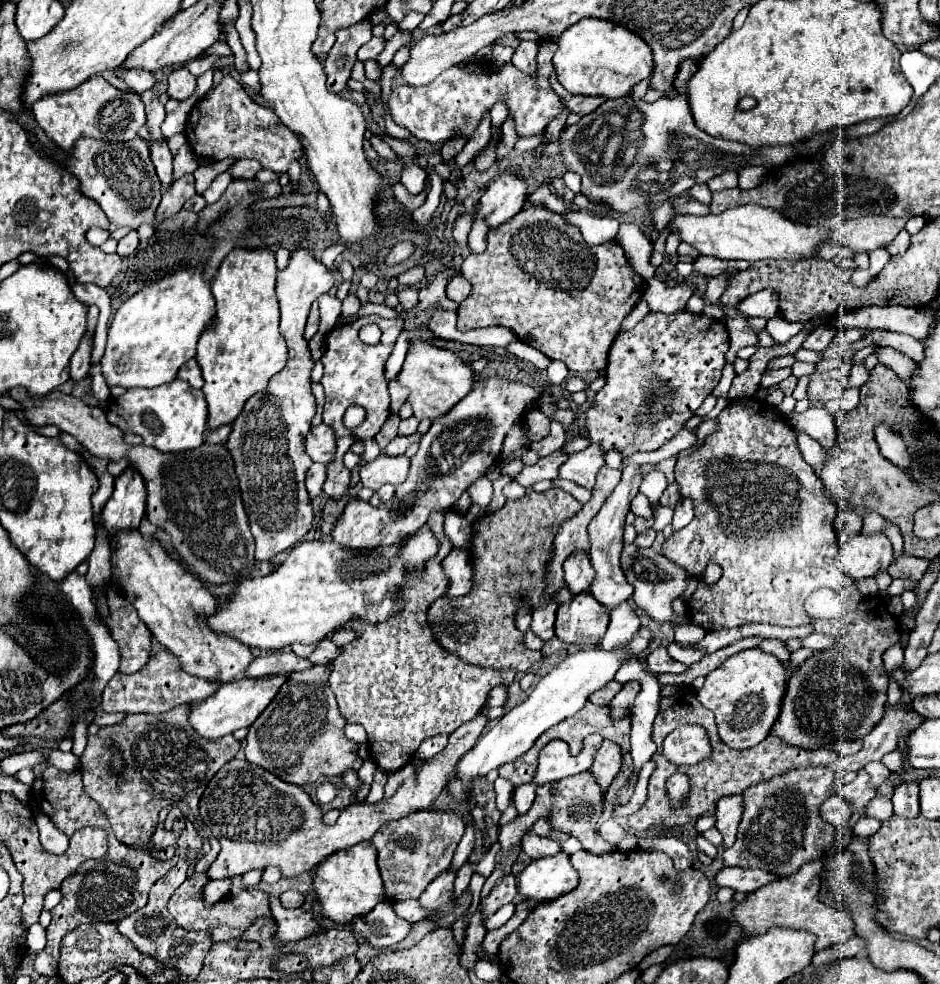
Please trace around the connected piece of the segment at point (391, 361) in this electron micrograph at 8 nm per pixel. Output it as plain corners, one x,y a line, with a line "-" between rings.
404,330
402,336
396,340
396,346
386,362
386,380
394,380
400,374
400,368
404,364
404,356
406,356
406,348
408,348
408,340
410,340
410,334
408,334
408,330

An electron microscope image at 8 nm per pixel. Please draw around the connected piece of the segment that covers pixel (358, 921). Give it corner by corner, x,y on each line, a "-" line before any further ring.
388,900
376,904
368,914
354,918
348,926
350,932
360,934
368,944
376,948
388,948
402,938
406,938
410,930
410,922
396,916
392,904

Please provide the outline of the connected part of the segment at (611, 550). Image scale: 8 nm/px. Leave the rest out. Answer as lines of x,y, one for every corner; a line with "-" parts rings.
634,464
626,466
622,470
620,484
616,486
612,496
606,500
606,504
600,508
600,512
594,516
594,520
588,526
588,534
590,534
590,560
592,560
592,568
596,570
596,578
590,584
590,594
600,604
604,604
608,610
614,610
624,600
630,600
632,592
634,592
634,588
626,582
624,572
620,568
620,552
622,552
624,520
626,520
626,514
630,512
630,502
638,494
640,484
642,484
642,476
638,472
638,466
634,466

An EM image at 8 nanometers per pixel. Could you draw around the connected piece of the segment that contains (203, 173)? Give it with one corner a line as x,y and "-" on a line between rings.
228,158
228,160
222,160
222,162
212,162
212,164
206,164
206,166
198,166
198,170
194,172
194,178
196,178
196,194
202,194
210,184
212,180
226,172
228,166
234,162
234,158

